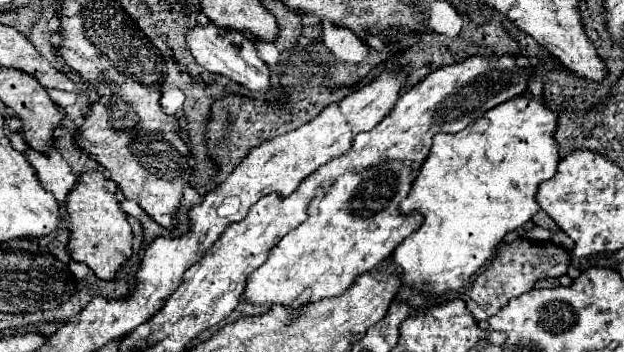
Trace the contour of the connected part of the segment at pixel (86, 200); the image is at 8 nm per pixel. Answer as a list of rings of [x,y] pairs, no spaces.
[[[101,172],[81,174],[63,204],[71,216],[69,248],[73,250],[73,260],[87,264],[99,278],[113,280],[119,268],[131,258],[133,232],[127,222],[127,214],[115,198],[115,192],[111,192],[105,182],[107,178]]]

